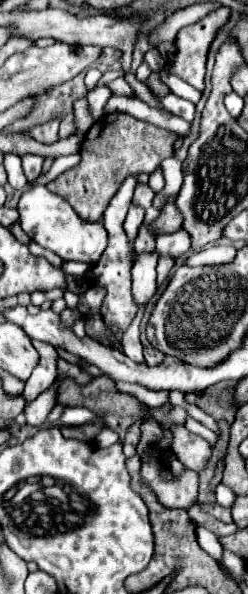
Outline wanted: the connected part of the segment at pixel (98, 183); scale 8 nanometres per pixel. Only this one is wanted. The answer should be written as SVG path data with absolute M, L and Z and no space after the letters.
M124 112L106 114L100 120L96 120L92 128L86 132L86 138L80 148L82 154L80 164L62 172L56 180L48 182L46 188L62 196L74 208L74 212L82 216L82 220L96 222L102 218L102 212L106 210L110 198L116 194L122 180L128 174L132 176L138 176L142 172L152 174L166 156L174 154L172 144L176 138L178 136L174 132L138 120L130 114Z

